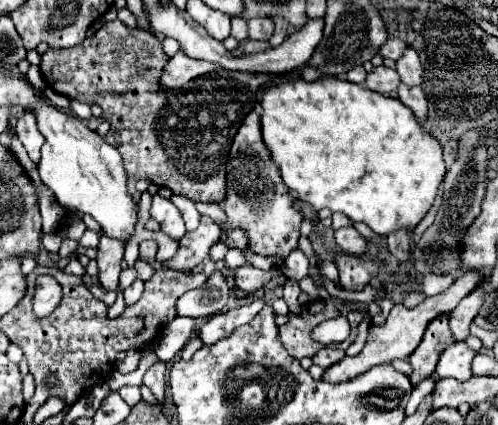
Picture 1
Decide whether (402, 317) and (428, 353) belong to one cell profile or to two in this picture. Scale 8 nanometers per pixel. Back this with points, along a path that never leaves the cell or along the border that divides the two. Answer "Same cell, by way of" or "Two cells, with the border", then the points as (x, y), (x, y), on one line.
Two cells, with the border (408, 359), (422, 341), (423, 333), (426, 331), (427, 325), (433, 320), (433, 317), (440, 314), (449, 314)

